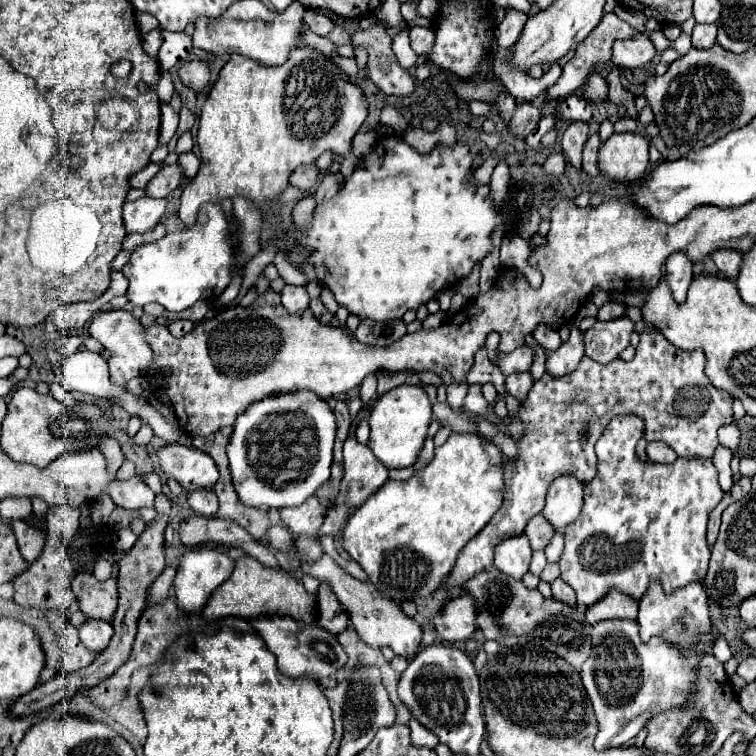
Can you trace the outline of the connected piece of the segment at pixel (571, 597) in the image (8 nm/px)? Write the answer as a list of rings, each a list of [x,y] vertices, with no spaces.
[[[562,579],[552,581],[552,593],[554,593],[554,599],[558,599],[558,601],[564,601],[564,603],[568,603],[568,605],[572,605],[572,607],[578,605],[572,587],[566,585]]]

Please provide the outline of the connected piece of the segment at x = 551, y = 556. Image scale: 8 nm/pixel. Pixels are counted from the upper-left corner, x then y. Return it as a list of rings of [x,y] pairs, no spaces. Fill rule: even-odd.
[[[556,533],[552,543],[544,551],[546,551],[548,563],[558,563],[560,557],[562,557],[562,551],[564,551],[564,537],[562,537],[562,533]]]

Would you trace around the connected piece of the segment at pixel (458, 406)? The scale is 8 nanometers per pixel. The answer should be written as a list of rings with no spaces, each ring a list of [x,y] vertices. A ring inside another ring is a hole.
[[[454,381],[454,383],[448,385],[448,403],[450,403],[454,413],[466,413],[462,409],[462,401],[466,397],[466,391],[468,391],[468,383],[466,381],[462,381],[462,383]]]

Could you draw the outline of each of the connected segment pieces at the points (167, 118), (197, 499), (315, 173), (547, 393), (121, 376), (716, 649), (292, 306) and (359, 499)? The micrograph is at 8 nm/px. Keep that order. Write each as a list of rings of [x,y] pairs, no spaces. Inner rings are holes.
[[[162,103],[162,125],[160,125],[160,145],[166,145],[178,127],[178,115],[168,103]]]
[[[196,489],[188,495],[188,503],[198,515],[216,515],[218,499],[212,489]]]
[[[308,165],[308,167],[298,167],[296,171],[292,171],[292,179],[290,179],[290,185],[302,189],[302,191],[314,191],[318,181],[320,181],[322,173],[314,167],[314,165]]]
[[[644,331],[640,333],[640,343],[630,363],[616,359],[608,365],[600,365],[584,357],[570,375],[554,379],[544,373],[518,409],[518,415],[526,425],[526,435],[516,441],[520,461],[504,467],[504,503],[490,523],[464,547],[452,573],[442,585],[446,589],[462,589],[464,581],[492,563],[494,547],[500,541],[524,533],[528,521],[542,511],[546,491],[556,477],[574,475],[582,483],[596,477],[596,457],[592,457],[592,449],[616,415],[642,417],[644,439],[648,443],[662,441],[672,447],[678,457],[710,459],[718,447],[718,429],[732,423],[734,397],[710,383],[704,365],[706,357],[702,351],[684,351],[668,343],[662,333]],[[584,433],[588,433],[586,445],[580,443]]]
[[[102,311],[90,321],[88,331],[112,353],[112,357],[108,359],[108,367],[110,367],[110,381],[114,385],[126,385],[132,377],[144,375],[148,371],[152,363],[152,349],[144,339],[144,327],[130,311]]]
[[[720,635],[720,639],[714,643],[714,647],[712,647],[712,655],[724,665],[730,657],[732,657],[732,651],[730,651],[730,647],[728,647],[728,643],[726,643],[726,639]]]
[[[286,285],[282,289],[280,297],[282,297],[284,309],[288,309],[288,313],[292,313],[292,315],[308,309],[308,303],[310,303],[310,297],[308,297],[306,289],[298,287],[298,285]]]
[[[348,435],[344,443],[344,479],[336,501],[360,507],[386,483],[386,479],[388,469],[376,459],[376,455],[366,445],[360,445],[354,435]]]

